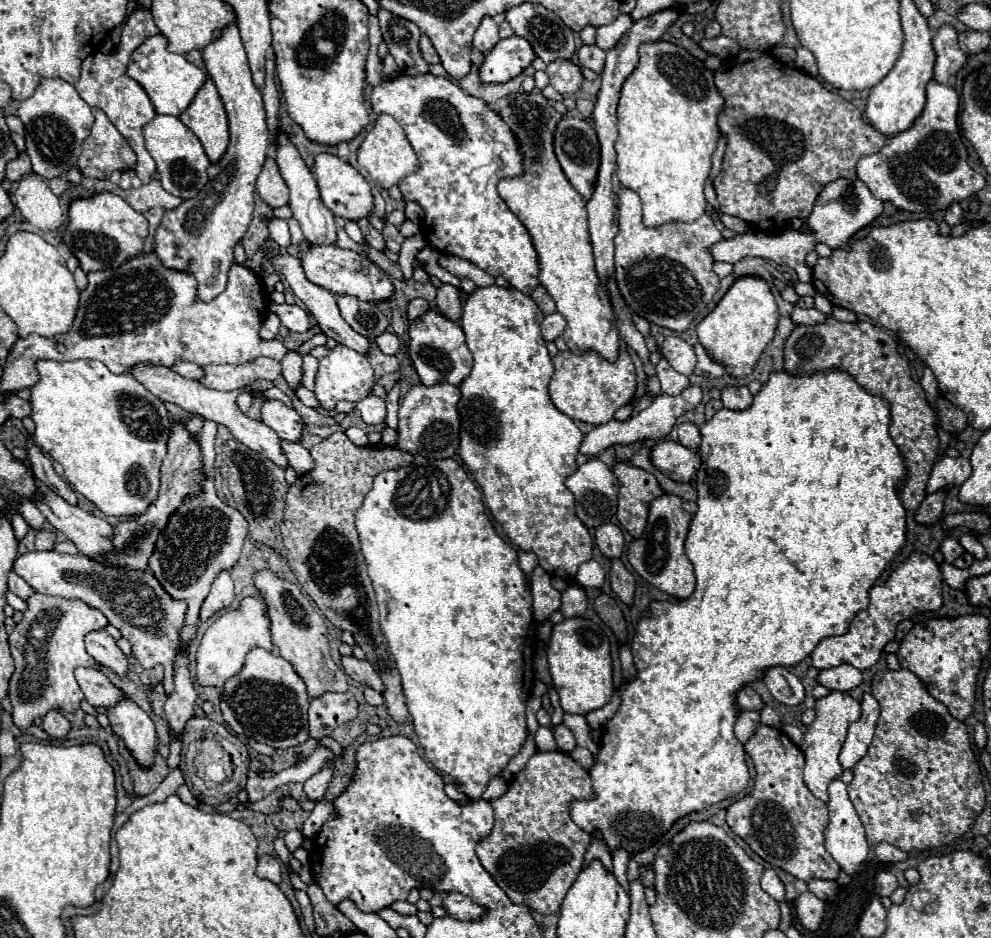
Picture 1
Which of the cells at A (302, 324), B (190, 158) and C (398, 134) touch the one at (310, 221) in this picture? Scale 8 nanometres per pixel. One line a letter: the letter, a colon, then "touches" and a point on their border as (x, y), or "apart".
A: apart
B: apart
C: apart

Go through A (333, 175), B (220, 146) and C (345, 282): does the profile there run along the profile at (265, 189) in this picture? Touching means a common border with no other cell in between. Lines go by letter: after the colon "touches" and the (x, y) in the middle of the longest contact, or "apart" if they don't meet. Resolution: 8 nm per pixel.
A: apart
B: apart
C: apart

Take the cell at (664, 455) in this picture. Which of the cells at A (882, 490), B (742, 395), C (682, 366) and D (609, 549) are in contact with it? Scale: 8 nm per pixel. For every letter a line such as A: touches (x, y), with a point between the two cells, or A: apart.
A: touches (699, 466)
B: apart
C: apart
D: apart

